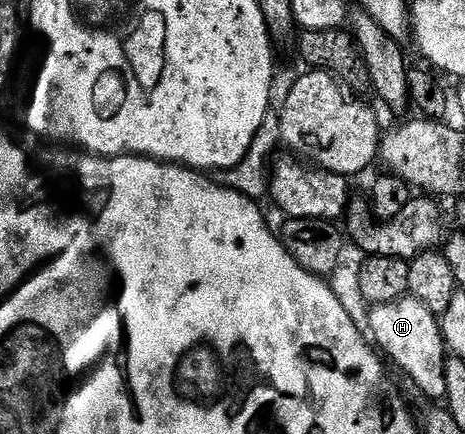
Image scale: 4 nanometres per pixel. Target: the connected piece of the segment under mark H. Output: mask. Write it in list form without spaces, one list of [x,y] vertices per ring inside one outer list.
[[[412,297],[396,299],[394,303],[378,303],[370,311],[373,312],[369,315],[368,334],[372,342],[387,356],[388,362],[394,368],[397,366],[429,401],[444,400],[447,393],[447,348],[441,336],[438,316],[433,315],[431,309],[423,305],[423,301]]]

